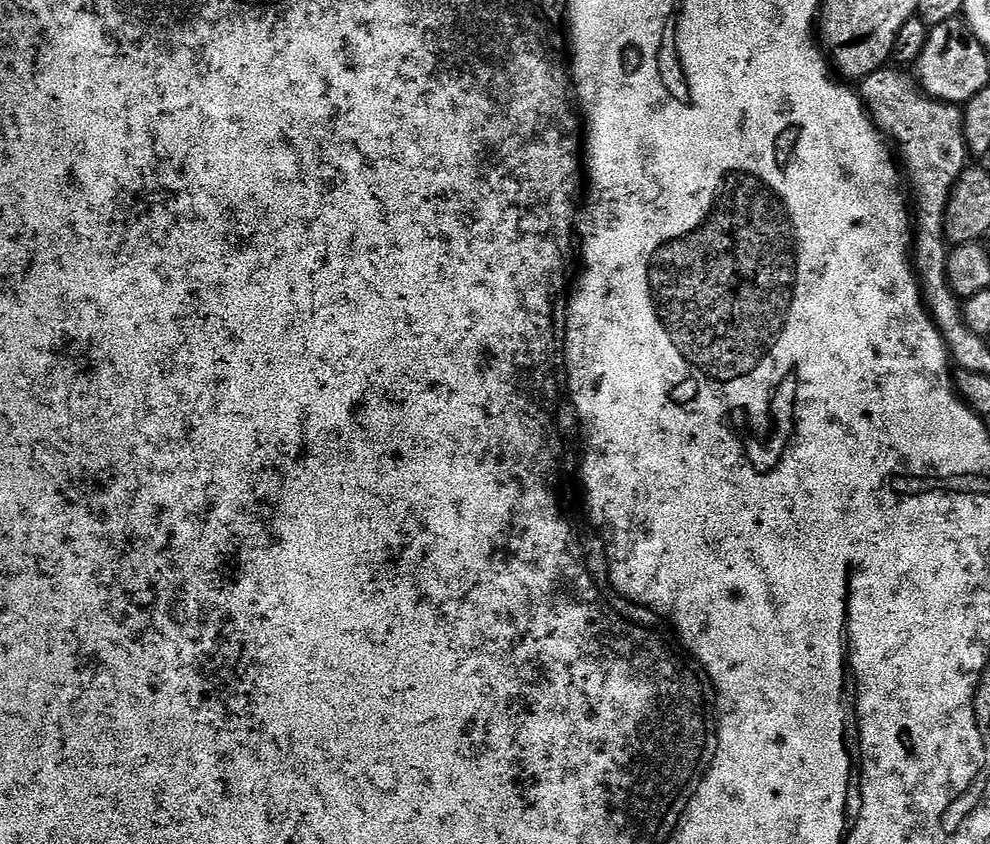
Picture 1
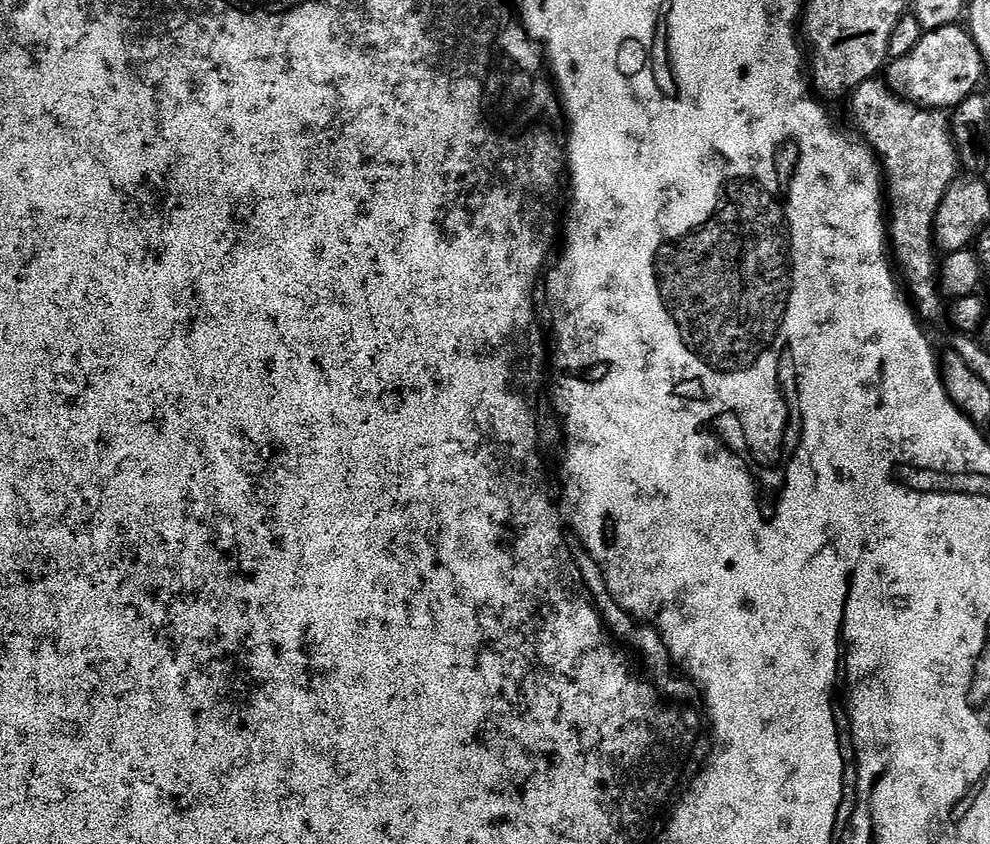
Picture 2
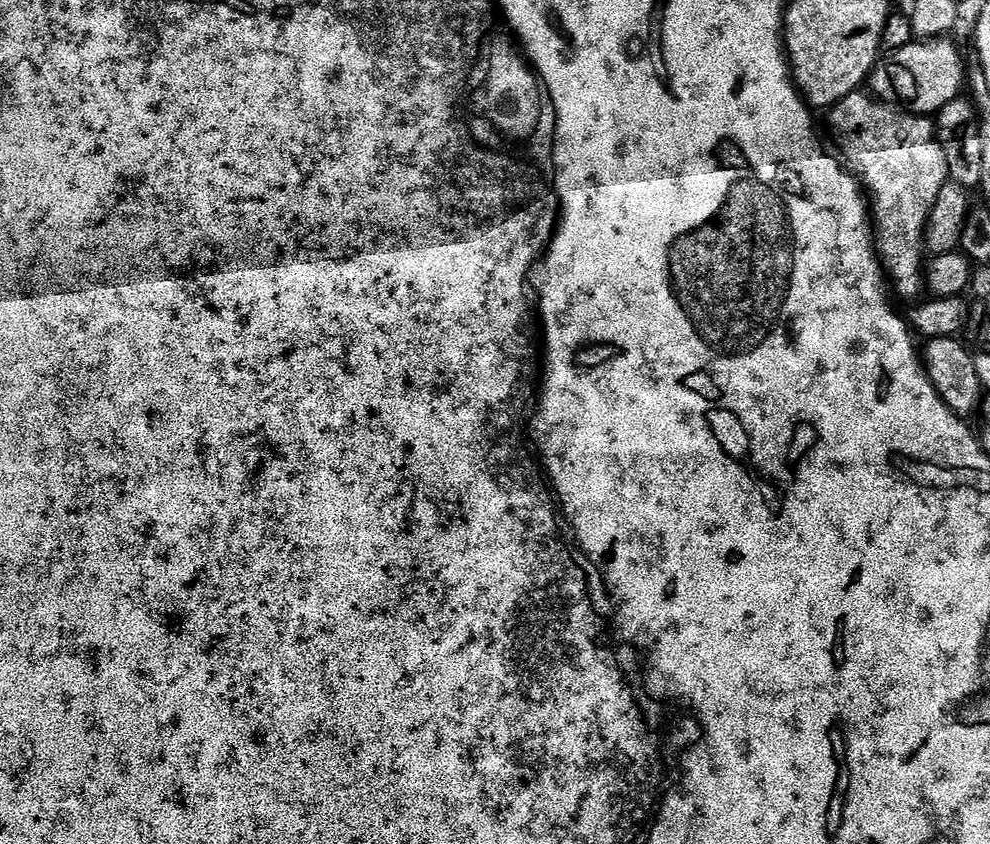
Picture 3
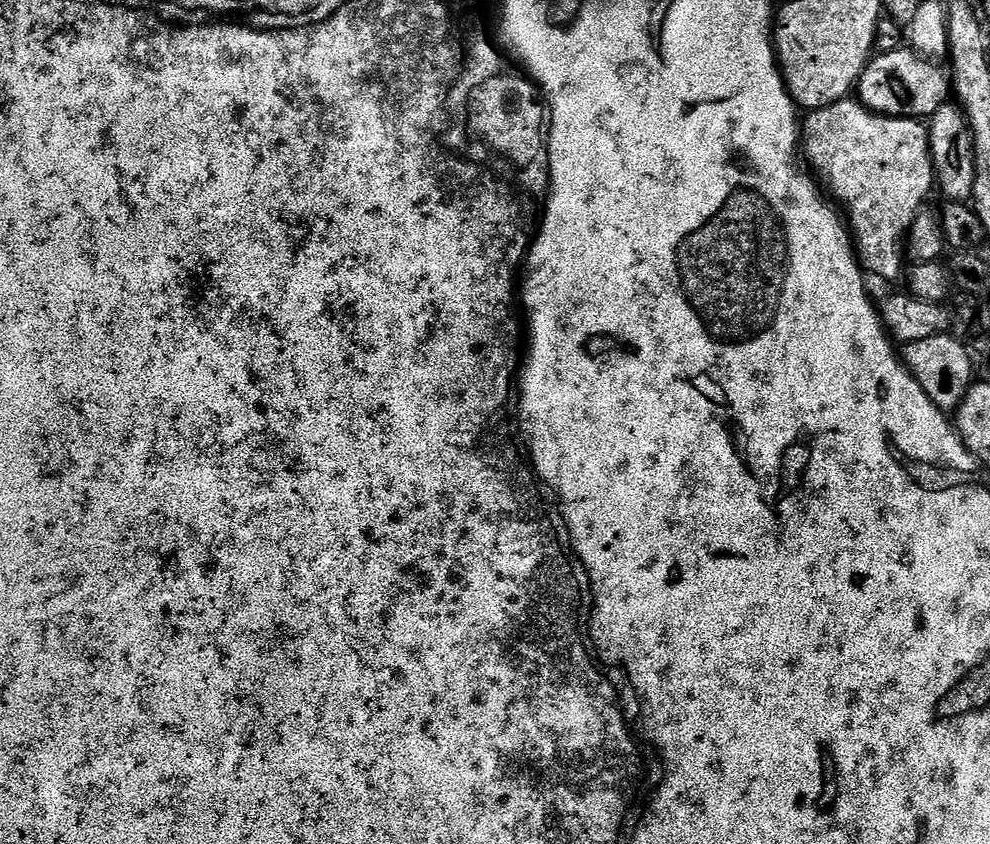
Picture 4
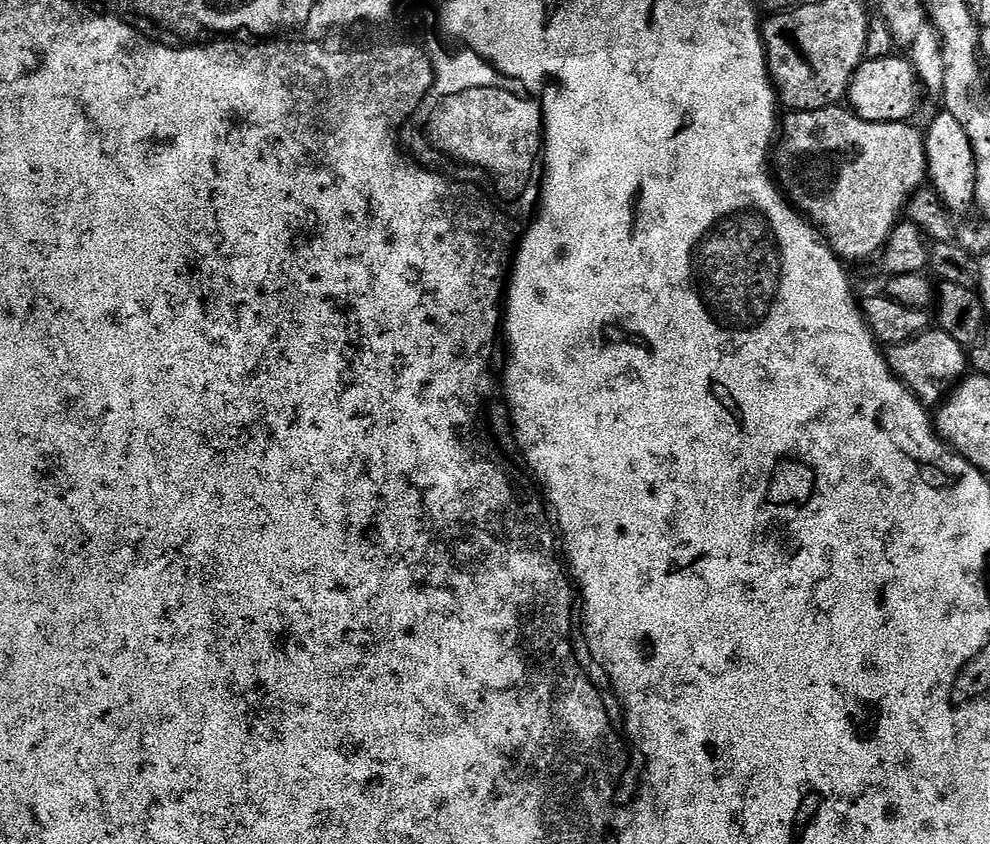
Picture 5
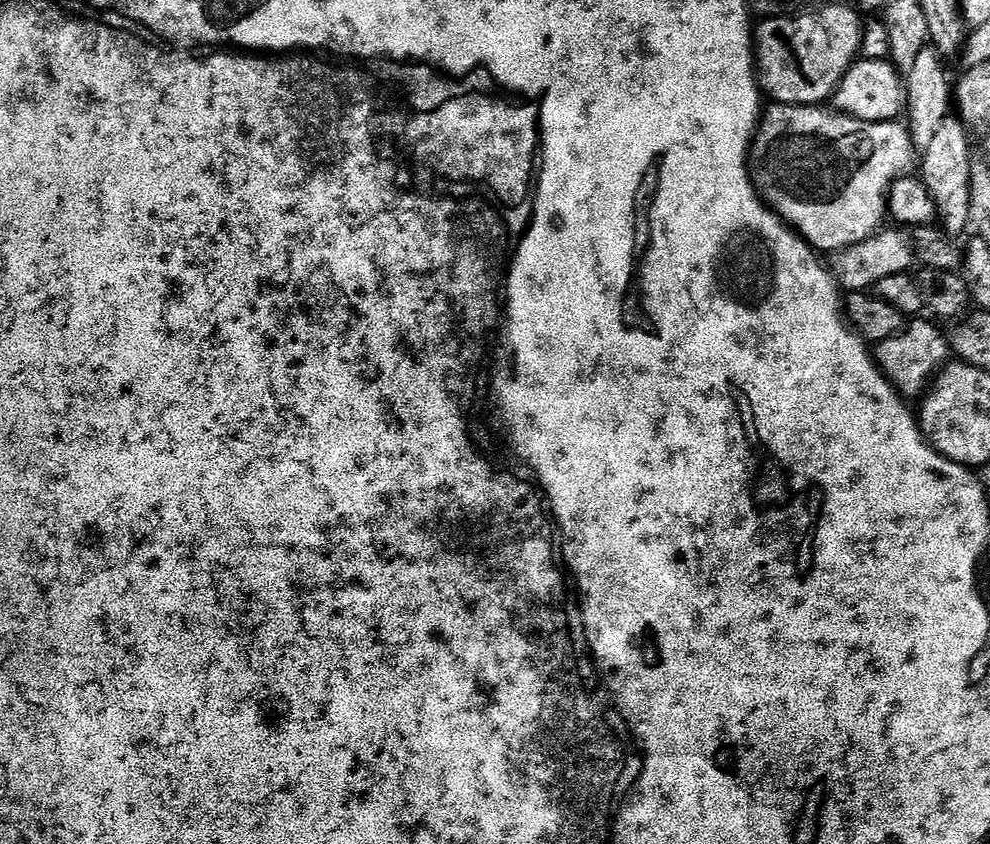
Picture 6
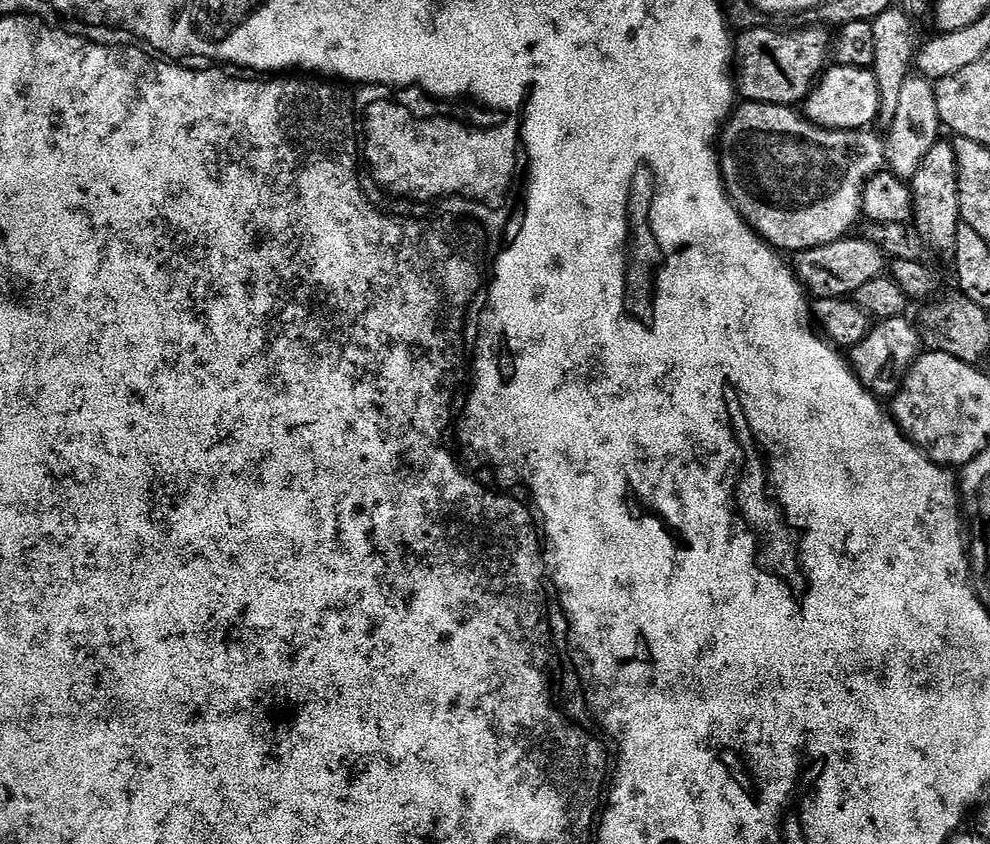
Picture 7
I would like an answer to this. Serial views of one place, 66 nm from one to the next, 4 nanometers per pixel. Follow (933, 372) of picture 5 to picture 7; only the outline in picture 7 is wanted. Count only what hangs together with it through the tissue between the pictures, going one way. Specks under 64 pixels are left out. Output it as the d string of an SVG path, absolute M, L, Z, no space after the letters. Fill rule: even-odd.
M899 316L873 323L871 331L858 346L850 350L852 371L860 379L860 385L877 398L891 398L900 388L900 383L920 356L922 341L919 327L908 318ZM885 396L885 397L884 397Z

